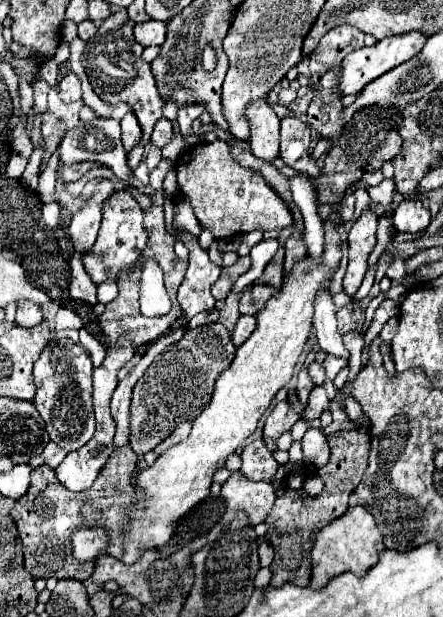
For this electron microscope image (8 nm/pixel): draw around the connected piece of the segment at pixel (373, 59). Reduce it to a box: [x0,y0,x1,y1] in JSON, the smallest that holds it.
[339,31,427,95]

